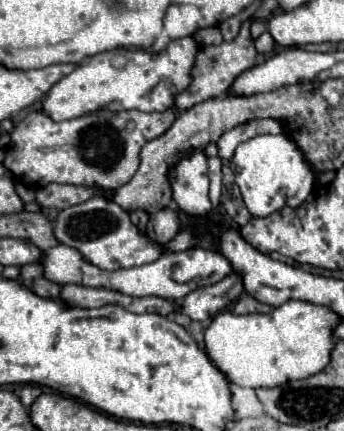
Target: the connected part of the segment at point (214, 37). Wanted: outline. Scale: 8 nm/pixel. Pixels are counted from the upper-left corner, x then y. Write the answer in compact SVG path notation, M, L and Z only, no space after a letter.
M205 27L205 29L199 29L193 39L199 43L199 45L217 45L223 41L223 35L217 27Z

